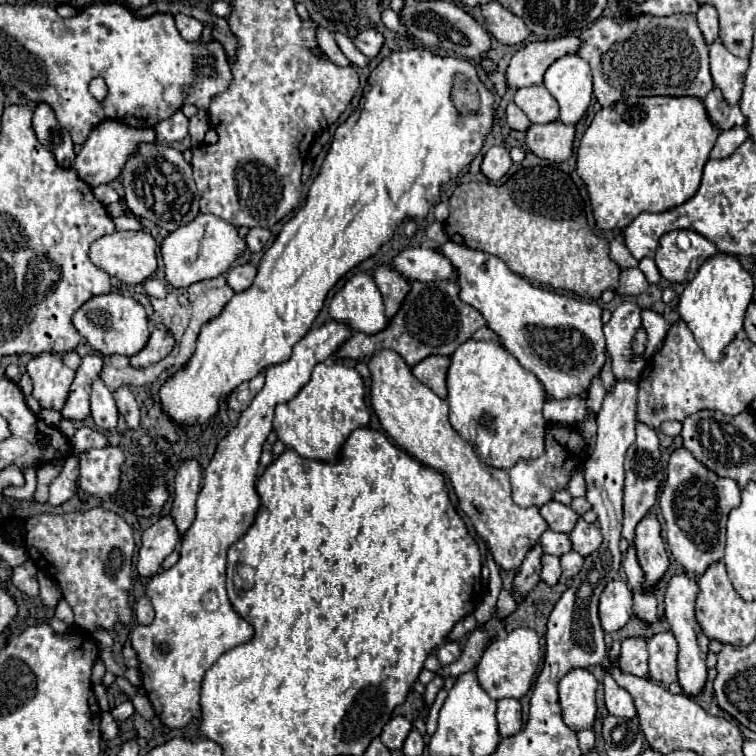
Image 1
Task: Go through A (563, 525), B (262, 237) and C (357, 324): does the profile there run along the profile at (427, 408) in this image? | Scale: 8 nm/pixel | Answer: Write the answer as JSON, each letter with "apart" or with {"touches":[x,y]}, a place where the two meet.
{"A":{"touches":[543,519]},"B":"apart","C":"apart"}

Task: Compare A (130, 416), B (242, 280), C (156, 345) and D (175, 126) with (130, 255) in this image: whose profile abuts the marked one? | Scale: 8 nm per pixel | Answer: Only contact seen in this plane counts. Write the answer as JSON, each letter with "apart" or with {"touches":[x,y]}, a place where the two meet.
{"A":"apart","B":"apart","C":"apart","D":"apart"}

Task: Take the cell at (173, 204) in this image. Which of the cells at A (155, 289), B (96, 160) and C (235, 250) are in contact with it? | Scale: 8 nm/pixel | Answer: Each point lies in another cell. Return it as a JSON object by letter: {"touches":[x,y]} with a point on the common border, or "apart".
{"A":"apart","B":{"touches":[132,153]},"C":{"touches":[185,224]}}

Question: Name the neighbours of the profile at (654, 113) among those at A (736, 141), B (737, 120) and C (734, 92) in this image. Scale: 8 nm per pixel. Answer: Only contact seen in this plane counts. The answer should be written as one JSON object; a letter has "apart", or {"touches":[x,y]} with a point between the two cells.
{"A":{"touches":[713,144]},"B":{"touches":[708,117]},"C":"apart"}

